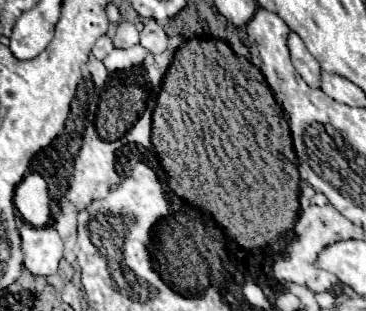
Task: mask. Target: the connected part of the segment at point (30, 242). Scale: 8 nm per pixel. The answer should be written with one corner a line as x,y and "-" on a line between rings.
53,225
19,227
25,253
25,269
33,275
53,275
63,257
63,241

